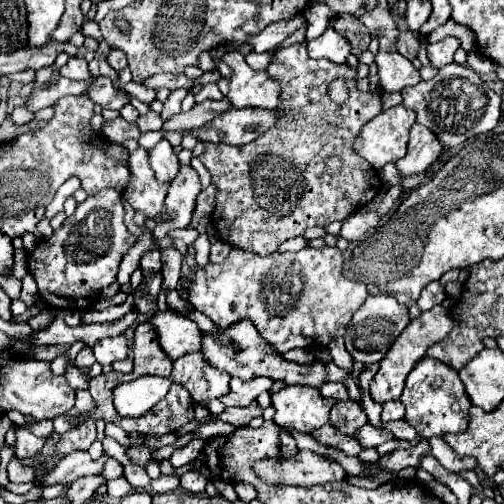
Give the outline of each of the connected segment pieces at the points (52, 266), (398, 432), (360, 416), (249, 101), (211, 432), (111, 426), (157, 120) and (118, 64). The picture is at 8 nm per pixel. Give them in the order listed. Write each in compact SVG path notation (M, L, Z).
M104 188L78 204L76 212L38 246L28 252L28 270L38 282L40 298L54 308L90 310L102 288L116 282L118 266L124 254L136 244L136 236L128 232L124 222L122 192Z
M406 420L386 422L384 428L390 430L390 432L392 432L396 438L400 438L400 440L414 440L414 438L416 438L416 430L414 430L410 424L406 424Z
M346 400L346 402L336 402L332 412L330 412L330 422L346 436L354 436L354 432L368 422L364 410L360 404Z
M230 50L222 58L230 68L230 92L226 98L234 108L268 108L278 106L280 86L264 70L252 70L238 50Z
M222 421L212 422L206 425L202 425L193 432L198 432L200 434L200 438L210 439L212 436L217 435L228 435L237 428L232 426L231 424L224 423Z
M107 423L104 431L107 437L114 438L114 440L120 442L124 448L130 446L130 438L126 436L126 432L124 432L120 426L116 426L114 423Z
M150 110L148 114L140 116L136 124L138 124L140 132L148 132L148 130L160 130L162 124L164 124L164 120L162 120L162 116L160 116L158 112L152 112L152 110Z
M112 48L110 54L108 54L108 64L110 64L116 72L120 72L122 68L126 68L126 54L124 54L122 50L118 50L118 48Z

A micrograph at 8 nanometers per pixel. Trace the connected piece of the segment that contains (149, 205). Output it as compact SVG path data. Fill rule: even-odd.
M138 148L136 152L132 152L130 164L128 164L132 166L132 178L124 190L124 196L134 210L144 212L146 218L154 218L162 210L168 184L162 184L156 180L146 154L148 152L144 148Z

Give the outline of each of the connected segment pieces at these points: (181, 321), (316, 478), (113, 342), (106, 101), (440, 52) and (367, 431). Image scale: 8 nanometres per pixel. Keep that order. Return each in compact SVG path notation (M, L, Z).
M160 310L148 316L146 322L154 326L158 334L158 342L172 362L184 356L186 352L200 350L200 330L196 322L192 322L190 318L170 310Z
M302 450L290 460L260 460L254 464L258 476L270 484L292 484L292 486L316 486L326 482L338 482L346 478L346 470L312 450Z
M114 336L114 338L98 340L98 344L92 346L92 352L96 356L96 362L112 364L114 360L124 360L128 356L128 344L124 336Z
M100 76L90 90L86 92L96 104L100 104L102 108L110 108L110 110L120 110L122 106L126 106L130 102L130 98L124 92L118 92L112 86L112 80L106 76Z
M444 38L436 44L428 44L428 58L430 58L430 64L434 68L444 68L446 64L452 64L454 62L454 52L460 48L458 40L456 38Z
M366 424L366 428L362 428L362 432L358 432L356 436L360 446L368 446L368 448L376 448L382 442L390 442L397 440L390 432L382 431L382 428L376 428L372 424Z

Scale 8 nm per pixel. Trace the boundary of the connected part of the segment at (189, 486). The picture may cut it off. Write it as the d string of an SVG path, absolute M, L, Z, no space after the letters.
M186 472L186 474L180 478L180 486L182 486L182 490L188 492L188 494L192 494L192 496L204 494L208 482L212 482L212 480L206 478L206 476L200 474L200 472Z

